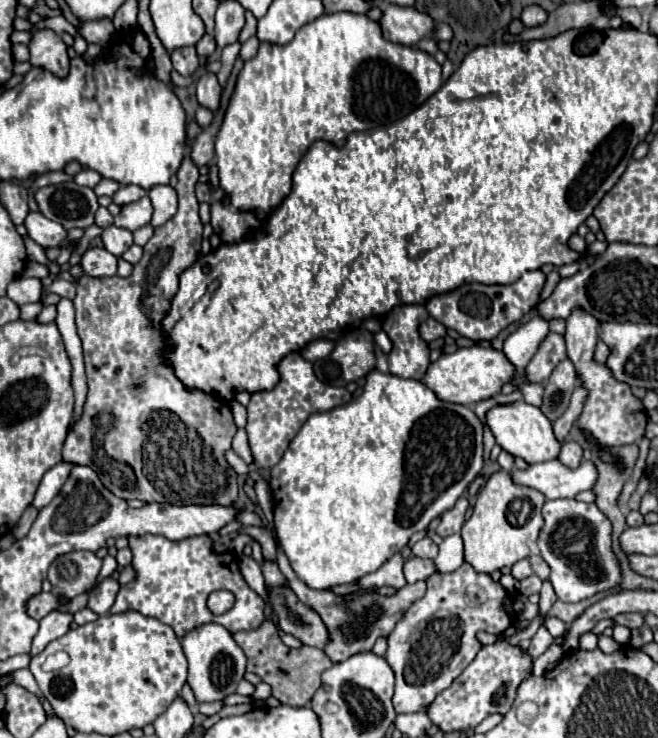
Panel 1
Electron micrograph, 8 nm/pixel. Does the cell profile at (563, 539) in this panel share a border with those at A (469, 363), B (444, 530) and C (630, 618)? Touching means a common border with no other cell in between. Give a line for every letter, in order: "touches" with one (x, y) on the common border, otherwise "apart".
A: apart
B: apart
C: apart

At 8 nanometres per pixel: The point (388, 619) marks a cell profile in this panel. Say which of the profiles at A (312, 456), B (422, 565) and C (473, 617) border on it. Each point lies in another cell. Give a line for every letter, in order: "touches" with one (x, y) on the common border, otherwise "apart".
A: touches (296, 574)
B: touches (416, 581)
C: touches (408, 608)

